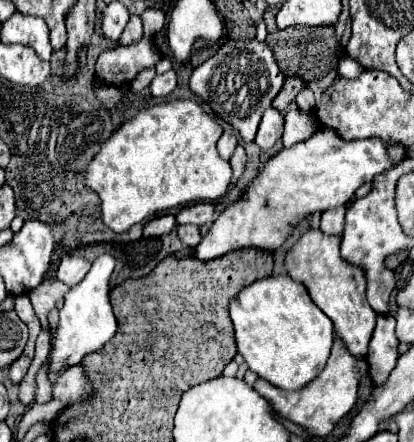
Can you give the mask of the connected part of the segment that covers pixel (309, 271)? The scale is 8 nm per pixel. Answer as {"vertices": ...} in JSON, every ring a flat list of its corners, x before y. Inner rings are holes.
{"vertices":[[310,228,286,254,286,268,294,280,308,288,316,306,320,306,326,316,330,316,334,322,334,332,344,342,348,352,356,358,364,358,368,354,368,342,376,326,376,312,366,300,364,272,340,258,340,238,326,236,318,228]]}

